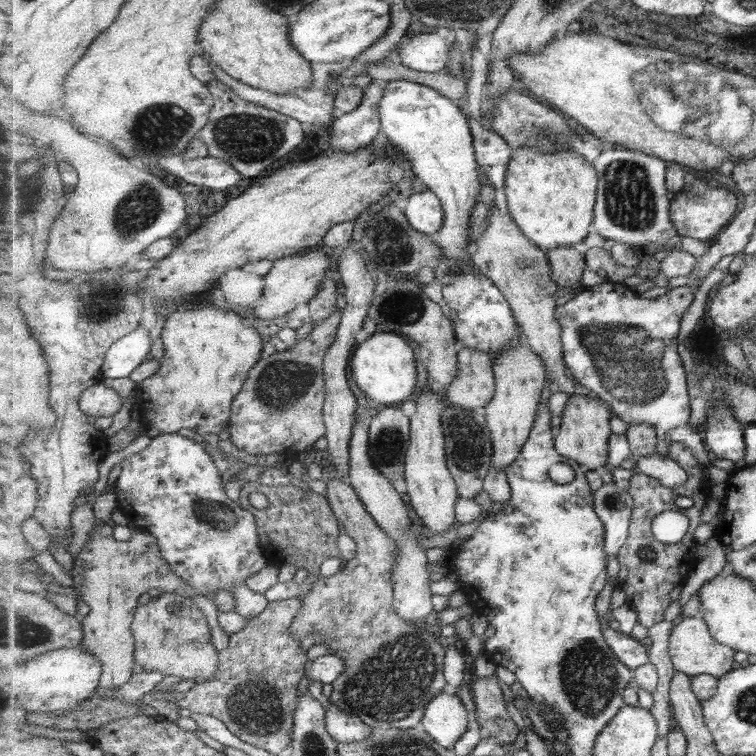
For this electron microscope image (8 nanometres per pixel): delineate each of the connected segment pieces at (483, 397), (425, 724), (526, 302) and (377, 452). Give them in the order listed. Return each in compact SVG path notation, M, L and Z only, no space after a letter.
M465 347L458 360L457 380L445 390L445 400L466 410L483 411L497 388L491 354Z
M452 690L437 694L425 708L421 727L447 749L459 742L471 726L469 712Z
M493 205L493 213L487 221L485 231L481 231L479 239L473 244L471 260L482 274L487 275L500 288L516 315L522 335L532 350L545 361L549 392L563 391L570 396L575 395L577 386L567 374L563 331L559 319L556 318L557 297L562 295L563 288L553 279L547 250L541 249L537 243L527 238L509 212L503 214Z
M399 406L379 411L368 430L371 460L401 494L408 492L406 454L411 444L410 430L410 418Z

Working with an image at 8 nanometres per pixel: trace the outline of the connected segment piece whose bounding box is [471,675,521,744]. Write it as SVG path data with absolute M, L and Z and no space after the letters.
M496 675L477 679L472 684L476 720L484 732L507 744L519 738L519 726L507 712L507 700Z

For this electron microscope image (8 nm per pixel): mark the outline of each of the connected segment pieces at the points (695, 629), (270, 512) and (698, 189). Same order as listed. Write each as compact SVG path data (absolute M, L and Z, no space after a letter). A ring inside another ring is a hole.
M682 617L673 627L670 636L669 652L676 670L690 677L710 674L720 679L735 668L735 650L717 642L703 617Z
M259 481L245 483L242 486L239 503L257 517L257 529L263 544L266 558L271 565L282 567L292 564L306 569L311 575L320 575L321 564L330 558L340 558L338 538L345 531L326 496L313 491L305 491L294 485L267 486ZM261 492L268 499L268 507L257 511L251 506L248 494ZM305 544L305 564L303 564L303 546Z
M670 163L666 173L668 189L672 194L670 214L679 235L690 236L697 240L713 240L721 230L727 228L737 214L737 194L731 190L717 188L714 183L702 183L695 180L693 174L680 164Z

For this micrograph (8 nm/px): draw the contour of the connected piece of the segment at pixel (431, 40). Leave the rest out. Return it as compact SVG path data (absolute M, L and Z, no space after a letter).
M420 34L413 37L399 49L404 66L420 72L444 72L450 60L451 42L443 40L439 34Z

